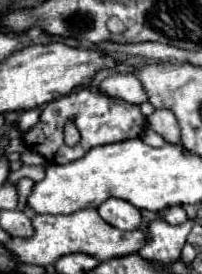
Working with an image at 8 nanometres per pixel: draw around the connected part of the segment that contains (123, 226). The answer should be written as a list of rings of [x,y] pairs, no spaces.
[[[109,198],[97,208],[99,216],[119,230],[135,230],[141,224],[141,214],[135,206],[125,200]]]

